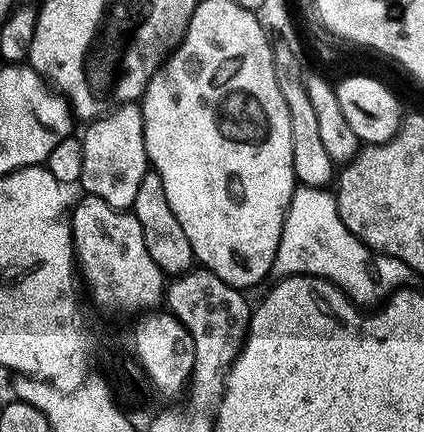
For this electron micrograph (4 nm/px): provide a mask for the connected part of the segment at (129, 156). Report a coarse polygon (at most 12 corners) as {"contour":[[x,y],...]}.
{"contour":[[122,104],[86,124],[79,183],[134,208],[149,169],[143,109]]}

